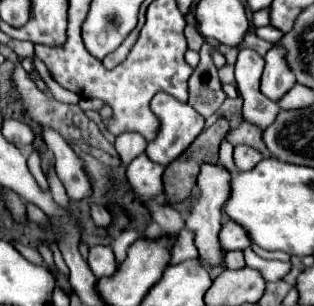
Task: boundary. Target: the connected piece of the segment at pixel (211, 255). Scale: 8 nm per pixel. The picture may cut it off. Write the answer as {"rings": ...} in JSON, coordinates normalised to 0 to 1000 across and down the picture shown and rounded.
{"rings":[[[643,542],[643,562],[631,575],[631,614],[637,614],[637,654],[618,667],[611,693],[592,712],[592,745],[605,745],[624,765],[624,804],[637,824],[637,843],[656,850],[669,869],[694,869],[707,850],[701,830],[701,791],[694,791],[694,758],[701,758],[701,719],[707,719],[707,673],[732,647],[732,562],[707,542]]]}

